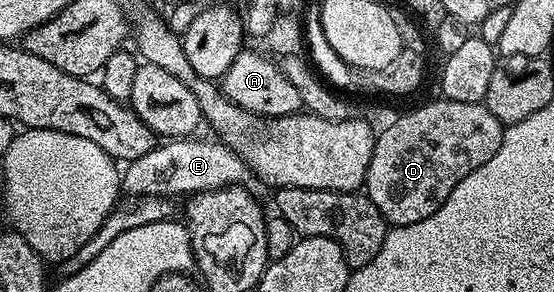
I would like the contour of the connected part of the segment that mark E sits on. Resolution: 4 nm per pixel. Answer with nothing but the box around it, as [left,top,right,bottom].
[120,137,248,197]

